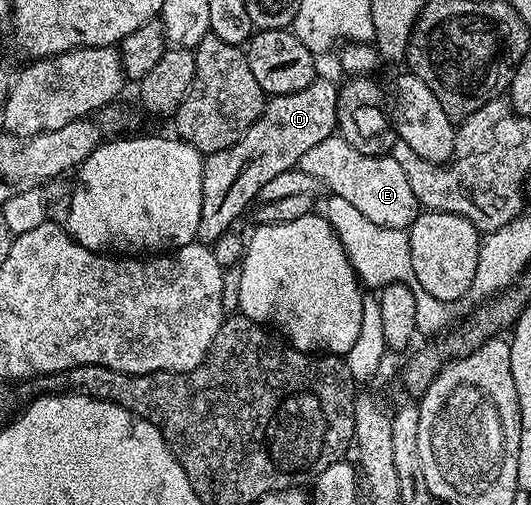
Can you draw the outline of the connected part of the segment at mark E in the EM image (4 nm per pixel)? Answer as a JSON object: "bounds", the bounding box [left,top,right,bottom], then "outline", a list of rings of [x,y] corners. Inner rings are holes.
{"bounds":[299,133,419,229],"outline":[[[335,133],[319,145],[314,145],[303,153],[299,164],[303,173],[311,173],[318,184],[325,183],[332,194],[343,197],[349,204],[355,205],[364,217],[377,225],[387,226],[391,229],[407,229],[419,214],[419,204],[415,193],[411,193],[411,184],[403,174],[399,161],[393,159],[392,154],[364,155],[359,153],[347,141]]]}

